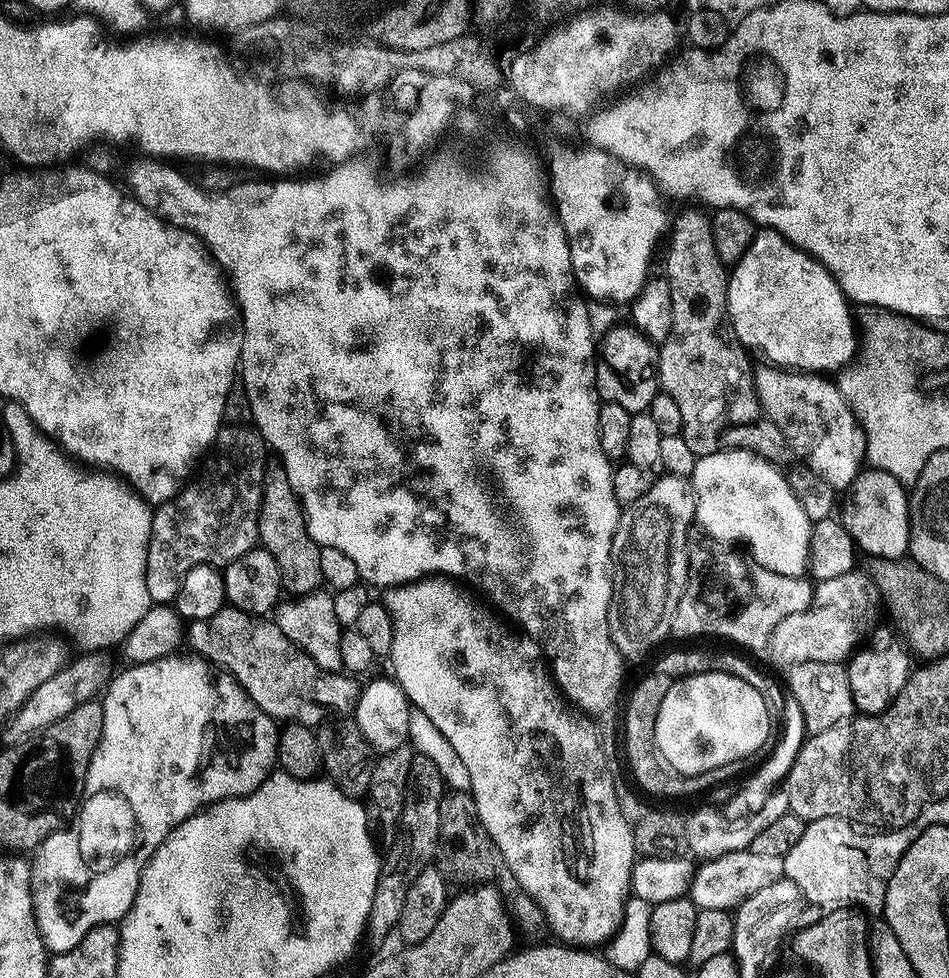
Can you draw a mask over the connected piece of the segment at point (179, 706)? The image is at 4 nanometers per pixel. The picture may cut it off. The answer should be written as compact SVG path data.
M173 654L162 656L145 664L134 664L125 667L125 672L113 675L106 691L102 696L104 706L104 721L102 722L102 738L100 746L94 750L88 773L84 779L82 799L79 801L80 817L76 820L76 828L65 826L60 832L50 834L34 849L30 860L32 869L32 908L40 908L40 918L36 921L40 937L44 939L45 949L49 953L65 952L77 945L92 928L100 924L116 924L123 921L124 915L130 910L134 898L138 894L140 875L148 864L148 860L162 846L162 842L186 818L199 812L201 808L216 803L221 798L230 796L248 796L253 788L262 786L262 782L272 775L278 764L278 753L282 748L282 732L277 721L270 714L263 711L259 704L249 696L231 674L215 676L212 668L200 656L180 656Z

